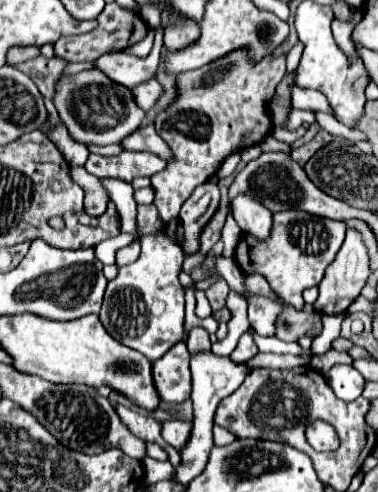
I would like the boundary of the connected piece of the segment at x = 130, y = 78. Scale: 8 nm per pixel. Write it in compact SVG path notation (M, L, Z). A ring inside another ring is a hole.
M158 26L155 30L154 45L151 49L151 53L147 57L135 57L135 55L129 55L125 51L121 53L107 53L107 55L101 55L95 63L97 69L105 71L105 75L109 75L109 79L133 89L141 83L147 83L149 79L155 79L157 77L157 71L159 71L159 58L161 48L163 46L163 31L161 26Z

